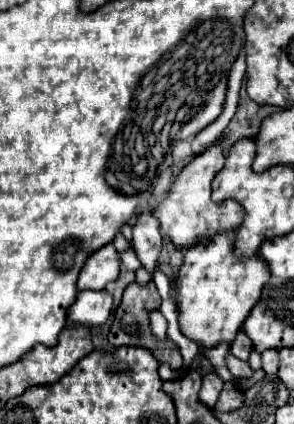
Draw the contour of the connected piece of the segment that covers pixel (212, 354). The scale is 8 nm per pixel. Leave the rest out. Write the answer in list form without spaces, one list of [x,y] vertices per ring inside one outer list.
[[[221,341],[216,347],[201,347],[201,355],[207,357],[215,369],[215,373],[223,379],[223,381],[233,381],[233,375],[229,373],[229,369],[225,367],[225,357],[230,350],[230,345]]]

